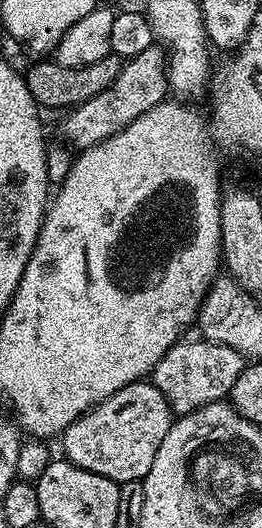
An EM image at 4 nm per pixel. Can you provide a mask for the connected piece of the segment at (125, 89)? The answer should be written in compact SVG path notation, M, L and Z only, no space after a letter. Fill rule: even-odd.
M154 45L138 53L138 57L127 60L121 66L118 77L98 97L90 97L90 101L80 103L67 112L68 140L67 146L72 149L83 149L98 145L102 140L109 139L114 133L126 129L130 121L142 117L154 105L165 102L169 94L168 86L168 56L160 45Z

